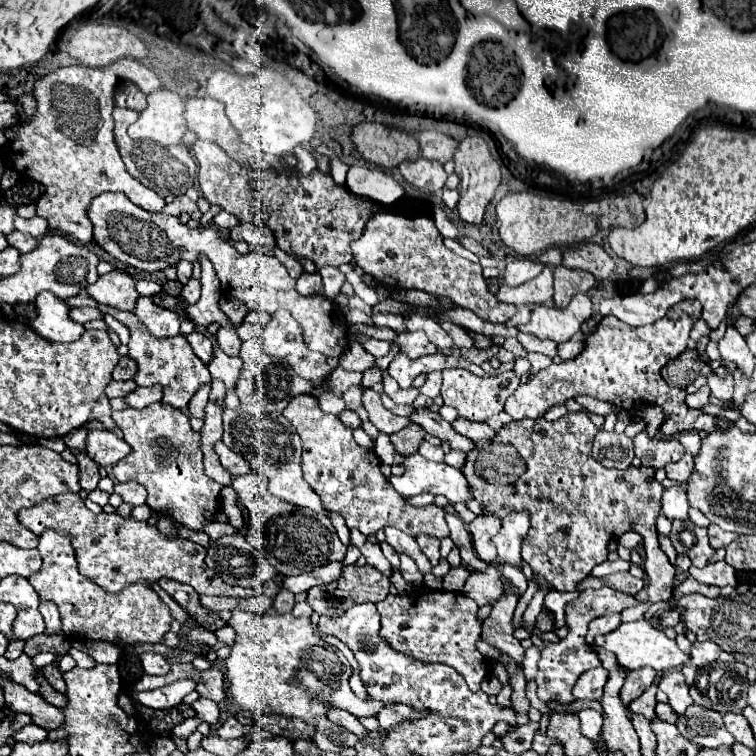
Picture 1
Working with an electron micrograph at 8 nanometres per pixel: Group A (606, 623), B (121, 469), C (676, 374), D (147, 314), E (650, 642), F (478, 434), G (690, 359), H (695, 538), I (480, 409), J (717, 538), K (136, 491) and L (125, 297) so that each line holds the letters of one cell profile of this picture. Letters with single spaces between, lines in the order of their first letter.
A
B
C G
D
E
F
H
I
J
K
L

